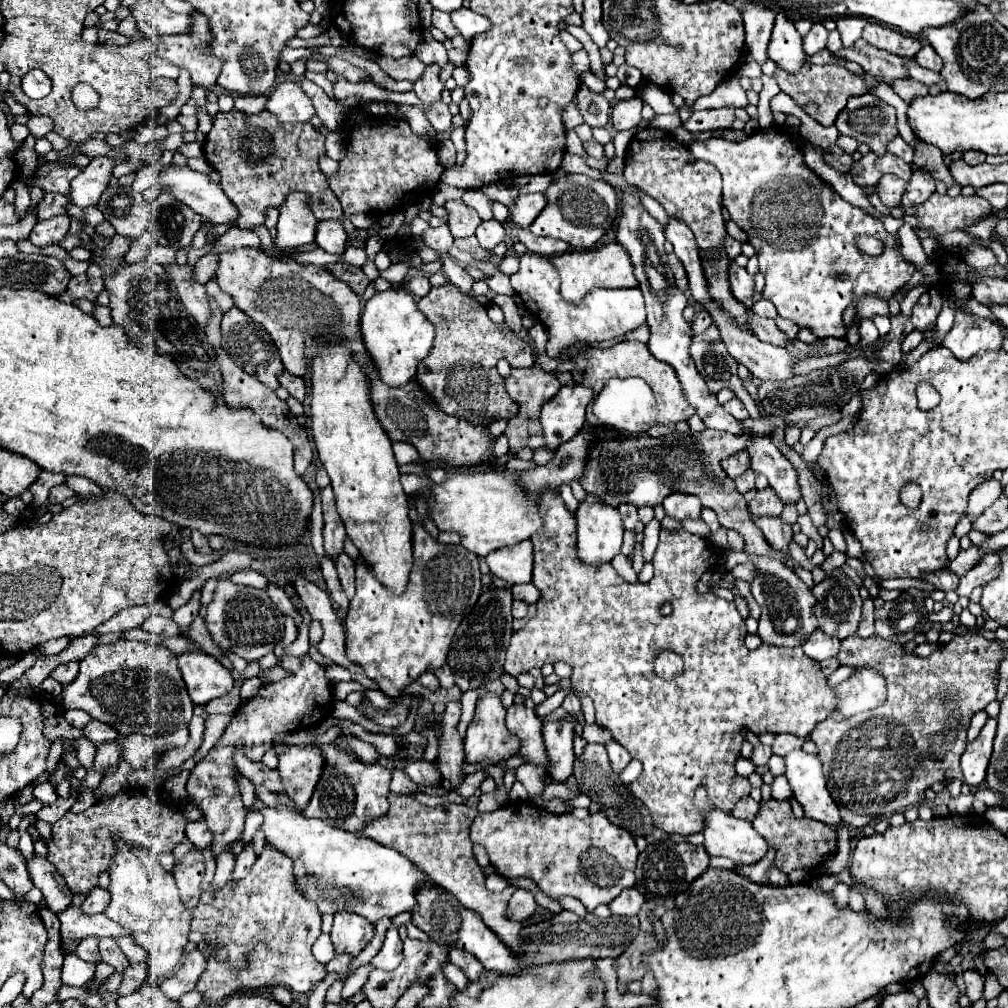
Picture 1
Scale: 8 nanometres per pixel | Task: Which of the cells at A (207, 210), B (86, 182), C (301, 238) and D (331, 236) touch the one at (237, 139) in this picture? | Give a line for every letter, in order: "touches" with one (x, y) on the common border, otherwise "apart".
A: touches (232, 202)
B: apart
C: touches (307, 202)
D: touches (330, 220)

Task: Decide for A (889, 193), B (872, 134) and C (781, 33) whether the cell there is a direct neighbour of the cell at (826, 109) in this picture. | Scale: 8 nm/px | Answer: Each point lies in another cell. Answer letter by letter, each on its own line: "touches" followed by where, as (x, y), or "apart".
A: apart
B: touches (846, 103)
C: touches (791, 74)

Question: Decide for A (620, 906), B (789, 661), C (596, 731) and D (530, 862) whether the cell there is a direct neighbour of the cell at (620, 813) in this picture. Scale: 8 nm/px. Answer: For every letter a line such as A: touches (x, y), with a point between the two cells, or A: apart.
A: apart
B: touches (643, 803)
C: touches (597, 742)
D: touches (615, 824)

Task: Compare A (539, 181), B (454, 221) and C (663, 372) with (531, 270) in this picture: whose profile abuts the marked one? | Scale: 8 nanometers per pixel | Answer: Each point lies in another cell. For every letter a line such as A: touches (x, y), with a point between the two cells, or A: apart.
A: apart
B: apart
C: touches (572, 344)

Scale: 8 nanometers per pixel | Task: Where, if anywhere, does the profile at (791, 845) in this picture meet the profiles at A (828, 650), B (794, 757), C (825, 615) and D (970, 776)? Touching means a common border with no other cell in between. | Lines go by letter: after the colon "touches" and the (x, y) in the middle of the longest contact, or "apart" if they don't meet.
A: apart
B: touches (820, 821)
C: apart
D: apart

